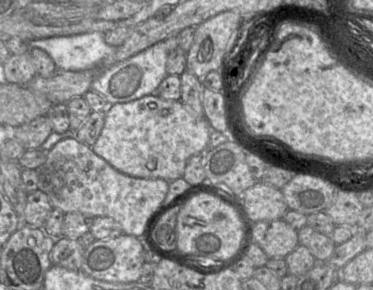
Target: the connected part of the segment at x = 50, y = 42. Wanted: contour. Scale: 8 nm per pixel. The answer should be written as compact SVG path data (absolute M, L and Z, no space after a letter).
M90 32L67 36L54 36L32 40L31 48L45 51L54 61L57 70L83 71L91 69L110 54L116 47L108 45L104 33Z

